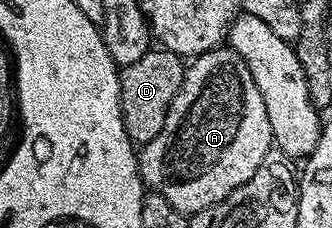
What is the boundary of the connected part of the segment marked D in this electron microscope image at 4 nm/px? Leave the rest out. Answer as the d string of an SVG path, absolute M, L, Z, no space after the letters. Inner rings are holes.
M153 47L143 55L143 59L135 59L135 63L120 70L123 127L138 146L146 145L163 131L163 123L167 123L169 108L181 89L186 68L186 62L178 53L164 47Z

